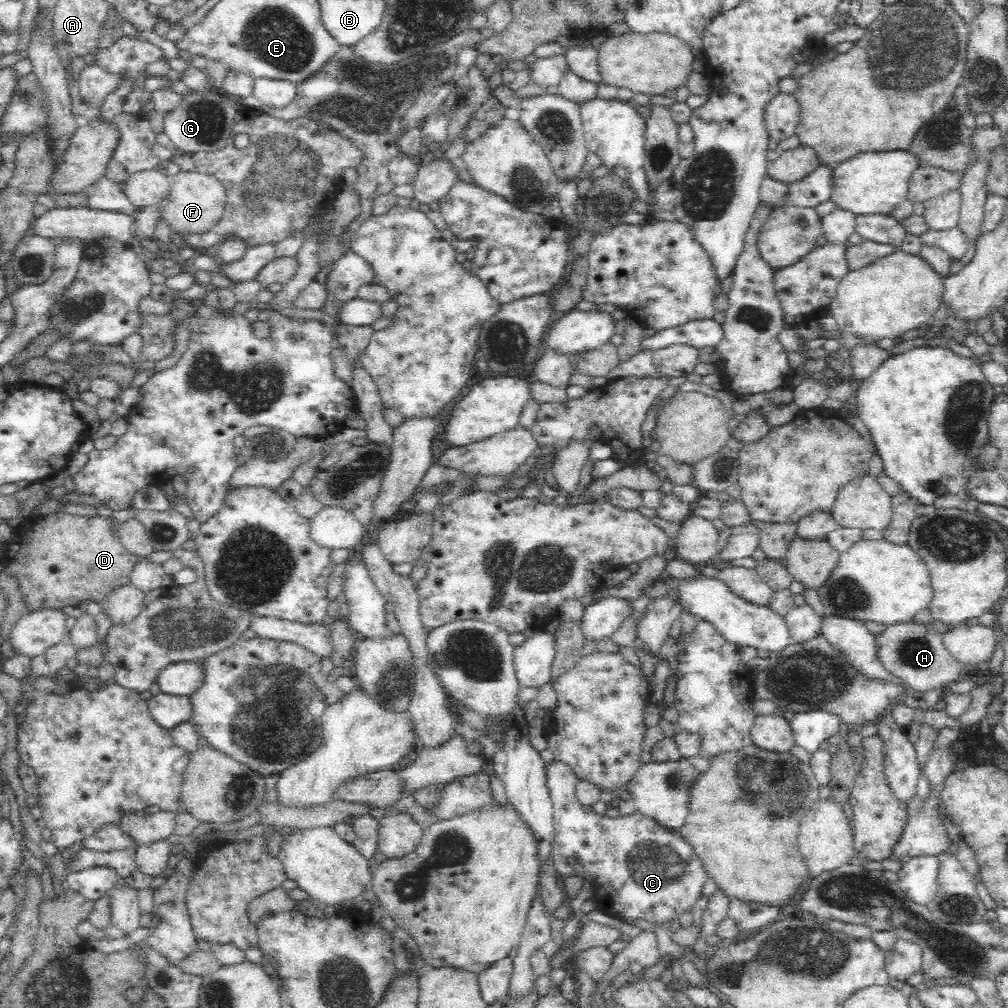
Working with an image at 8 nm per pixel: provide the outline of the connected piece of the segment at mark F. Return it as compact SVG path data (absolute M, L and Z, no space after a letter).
M180 171L170 178L170 186L169 201L160 208L160 212L172 234L176 233L182 239L190 234L202 234L220 221L227 202L220 181L196 171Z

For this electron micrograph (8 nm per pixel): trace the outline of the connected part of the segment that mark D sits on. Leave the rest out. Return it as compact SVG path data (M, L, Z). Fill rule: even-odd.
M56 510L49 515L32 514L24 519L19 530L12 528L11 536L1 551L3 570L16 581L16 589L26 611L76 607L84 600L99 603L117 588L130 585L131 572L134 572L142 557L124 548L118 536L119 525L120 522L112 514L104 512L100 516L80 516Z

